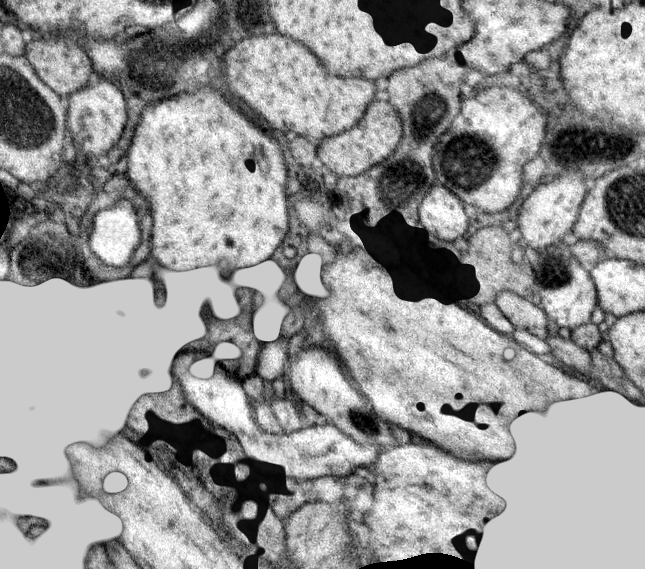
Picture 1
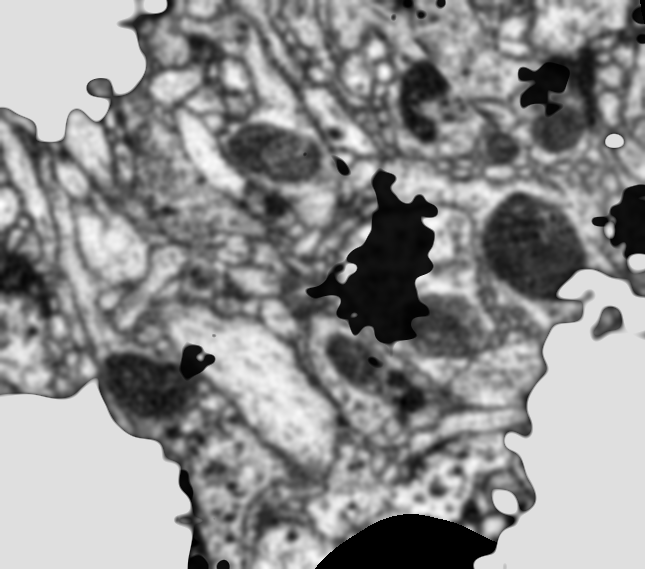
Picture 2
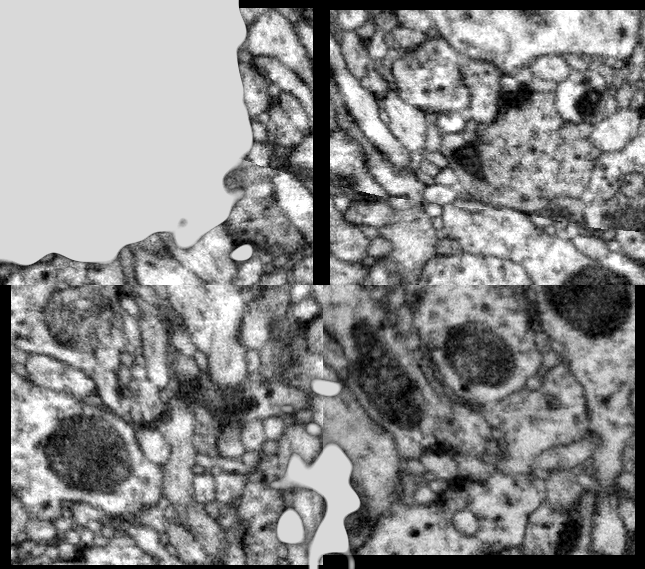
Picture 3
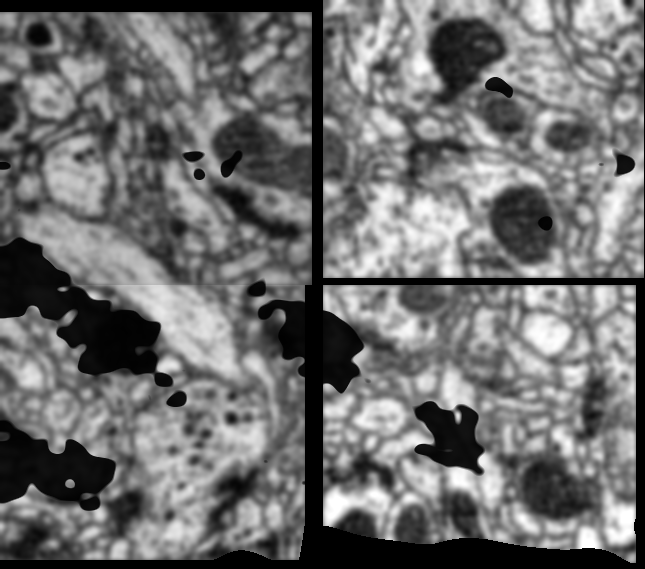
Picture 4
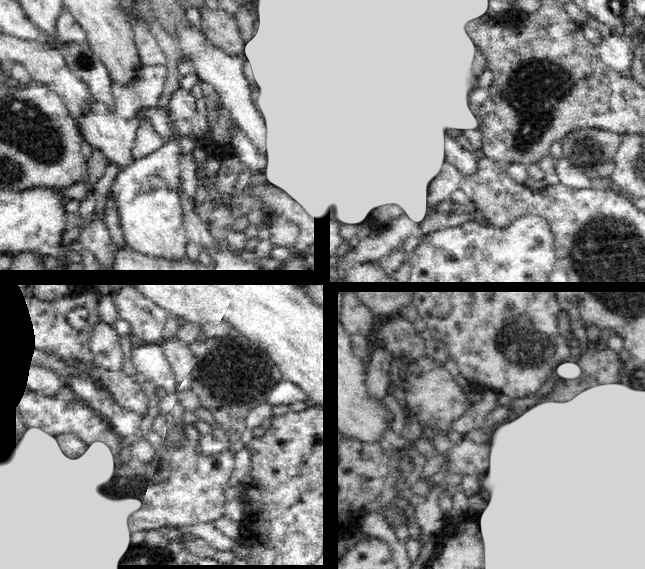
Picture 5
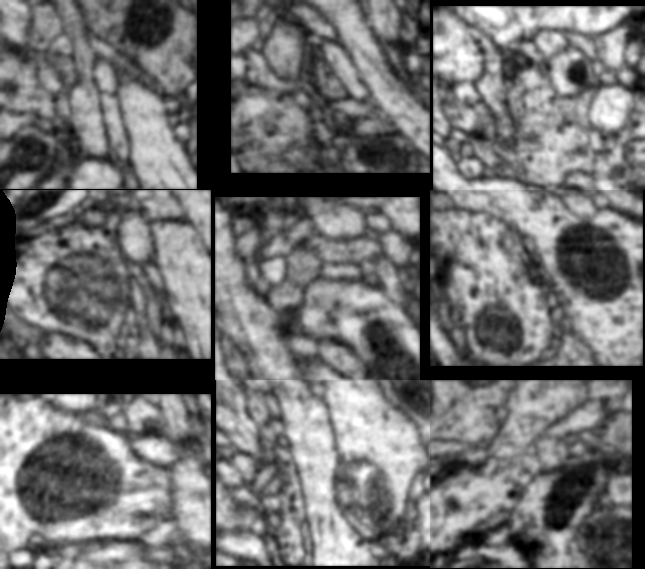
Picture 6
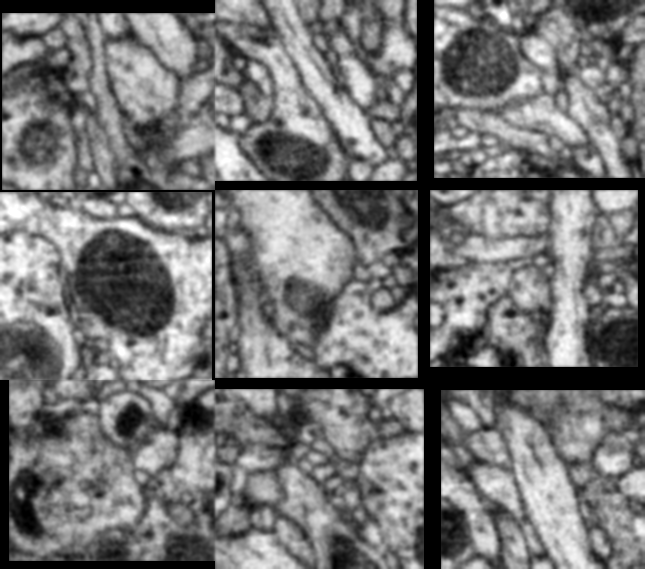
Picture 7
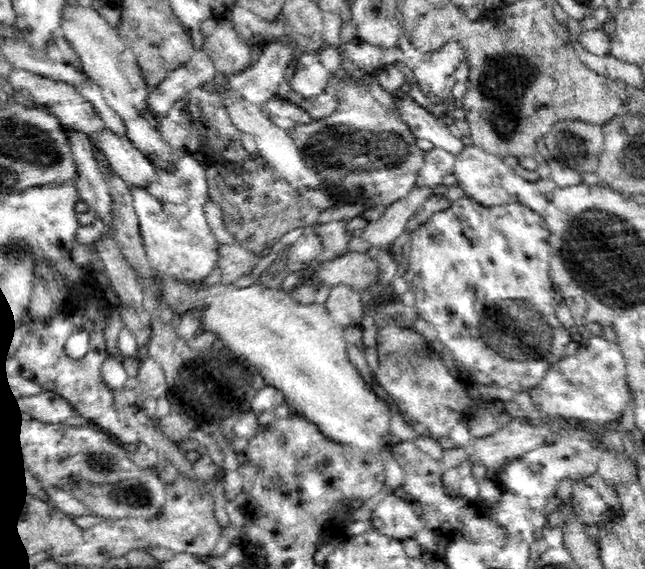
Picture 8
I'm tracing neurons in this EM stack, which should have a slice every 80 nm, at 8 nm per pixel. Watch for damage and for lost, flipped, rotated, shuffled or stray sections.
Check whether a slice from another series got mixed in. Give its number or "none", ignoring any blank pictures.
1

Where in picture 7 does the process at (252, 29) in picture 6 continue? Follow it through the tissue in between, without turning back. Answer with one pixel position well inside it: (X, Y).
(615, 457)

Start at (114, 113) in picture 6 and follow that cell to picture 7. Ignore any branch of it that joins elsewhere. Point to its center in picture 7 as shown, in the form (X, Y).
(500, 485)

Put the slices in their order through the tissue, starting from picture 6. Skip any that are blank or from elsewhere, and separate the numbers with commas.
6, 3, 7, 2, 8, 5, 4

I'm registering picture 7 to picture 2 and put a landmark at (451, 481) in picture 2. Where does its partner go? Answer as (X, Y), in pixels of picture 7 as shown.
(447, 308)

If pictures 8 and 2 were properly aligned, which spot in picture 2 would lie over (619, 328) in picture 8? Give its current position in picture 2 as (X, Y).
(542, 320)

